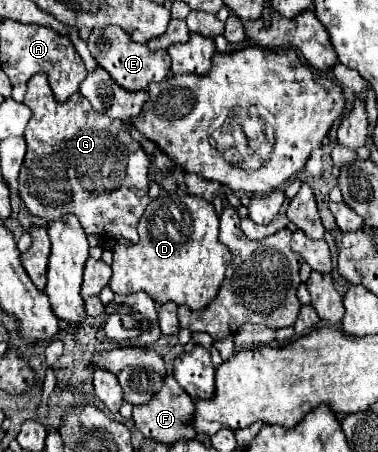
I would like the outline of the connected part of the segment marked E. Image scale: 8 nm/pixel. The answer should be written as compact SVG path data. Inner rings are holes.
M107 26L107 28L97 28L91 30L89 34L89 52L97 60L97 64L109 72L109 76L129 92L139 92L147 90L151 82L161 82L169 74L171 58L166 50L151 51L146 44L135 43L129 40L129 36L119 28L119 26Z

